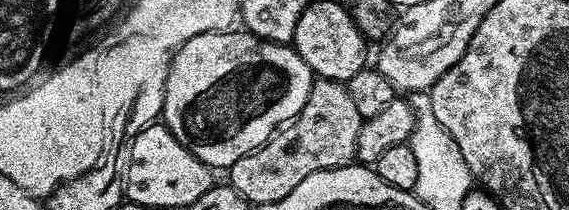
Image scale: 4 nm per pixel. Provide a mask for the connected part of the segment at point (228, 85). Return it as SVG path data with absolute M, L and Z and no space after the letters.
M245 30L234 31L196 34L196 38L180 45L173 54L160 105L161 119L169 132L211 170L228 170L240 158L268 143L275 132L304 110L316 79L308 62L290 44L274 44Z

